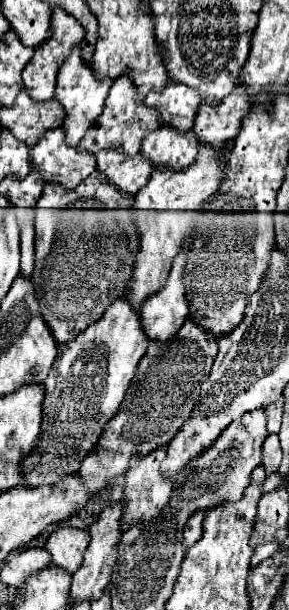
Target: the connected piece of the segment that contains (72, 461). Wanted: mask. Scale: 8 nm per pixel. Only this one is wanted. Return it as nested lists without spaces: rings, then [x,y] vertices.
[[[119,297],[99,321],[59,347],[59,355],[45,379],[47,393],[43,401],[43,423],[35,445],[41,465],[23,477],[23,485],[35,487],[57,483],[61,477],[77,471],[81,457],[85,457],[97,443],[103,423],[117,413],[147,345],[149,337],[145,335],[139,311],[127,297]]]

